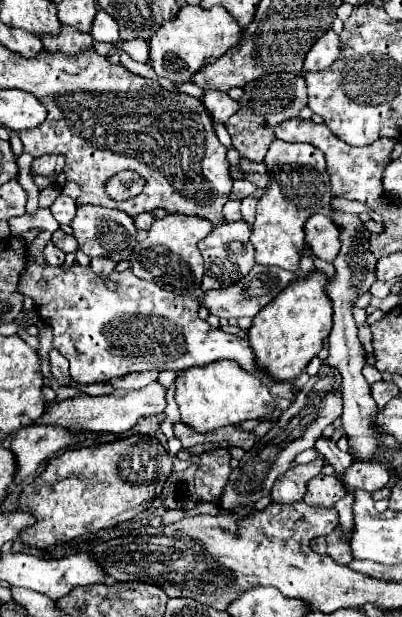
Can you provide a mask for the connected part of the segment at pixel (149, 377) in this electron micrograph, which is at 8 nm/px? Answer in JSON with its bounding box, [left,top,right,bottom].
[112,370,158,390]

